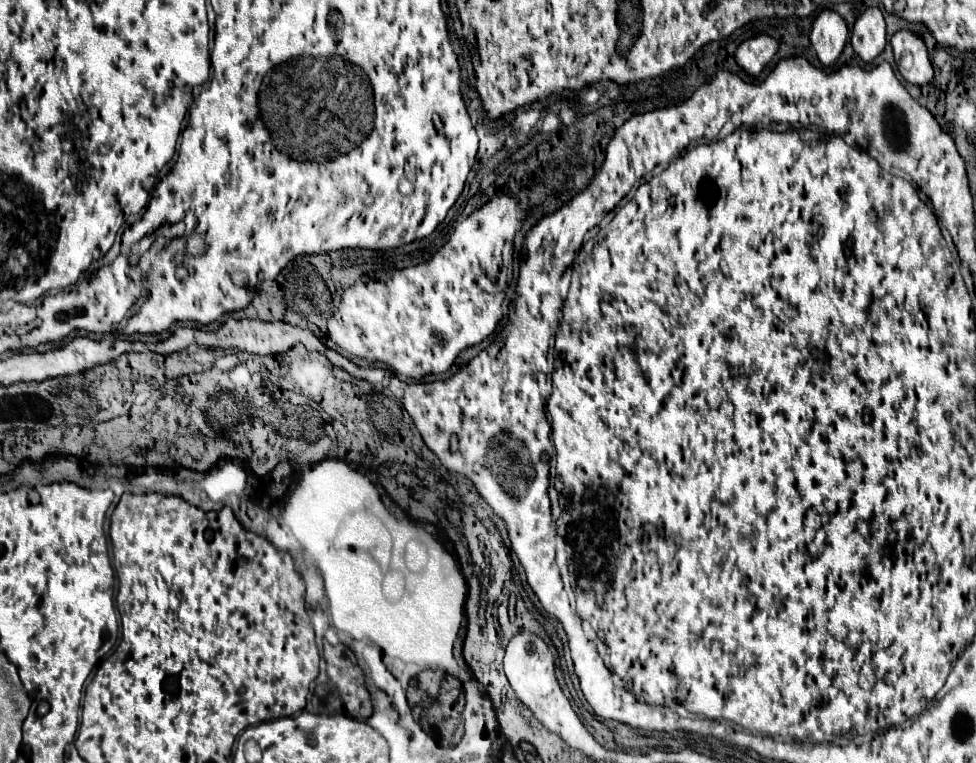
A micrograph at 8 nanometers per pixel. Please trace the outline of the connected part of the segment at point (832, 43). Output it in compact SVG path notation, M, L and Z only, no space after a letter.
M833 10L819 12L819 16L813 22L809 38L823 66L833 66L837 62L837 58L845 48L847 36L849 36L847 24L837 12Z

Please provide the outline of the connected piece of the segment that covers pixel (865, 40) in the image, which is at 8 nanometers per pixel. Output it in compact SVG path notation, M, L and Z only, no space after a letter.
M867 8L855 22L851 44L863 62L873 62L885 50L885 20L879 8Z

